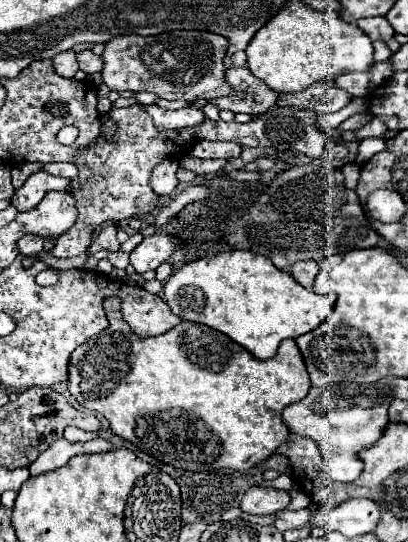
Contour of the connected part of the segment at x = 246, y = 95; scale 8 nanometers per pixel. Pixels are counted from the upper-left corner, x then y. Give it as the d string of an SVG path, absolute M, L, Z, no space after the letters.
M247 67L227 69L225 81L231 87L229 95L217 99L195 99L191 101L191 107L215 105L217 109L247 111L249 115L261 115L275 107L279 95L273 89L269 89L261 79L253 77L253 73L249 73Z

